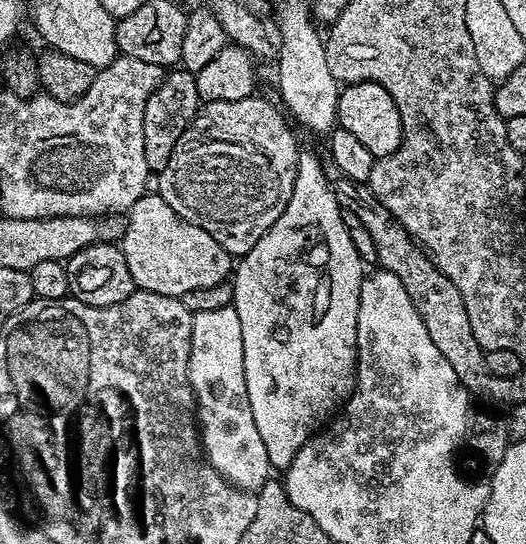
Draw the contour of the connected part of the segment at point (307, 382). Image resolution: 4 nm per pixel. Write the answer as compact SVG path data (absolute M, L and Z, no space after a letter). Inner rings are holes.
M303 149L298 155L296 184L292 190L292 200L288 200L288 208L280 212L280 220L276 220L276 224L272 224L272 228L268 228L268 232L264 232L264 236L260 236L260 240L252 244L249 252L237 259L232 270L234 284L232 305L236 316L240 316L240 336L244 340L244 380L248 384L248 400L252 404L252 420L256 420L260 440L264 440L270 465L278 472L285 472L290 467L296 452L300 452L303 444L327 425L331 416L339 413L340 407L354 390L354 376L358 372L356 324L360 312L360 288L364 277L364 263L356 252L356 244L352 244L352 236L348 236L348 228L344 228L342 211L342 203L332 185L331 175L326 175L321 160L312 151Z

